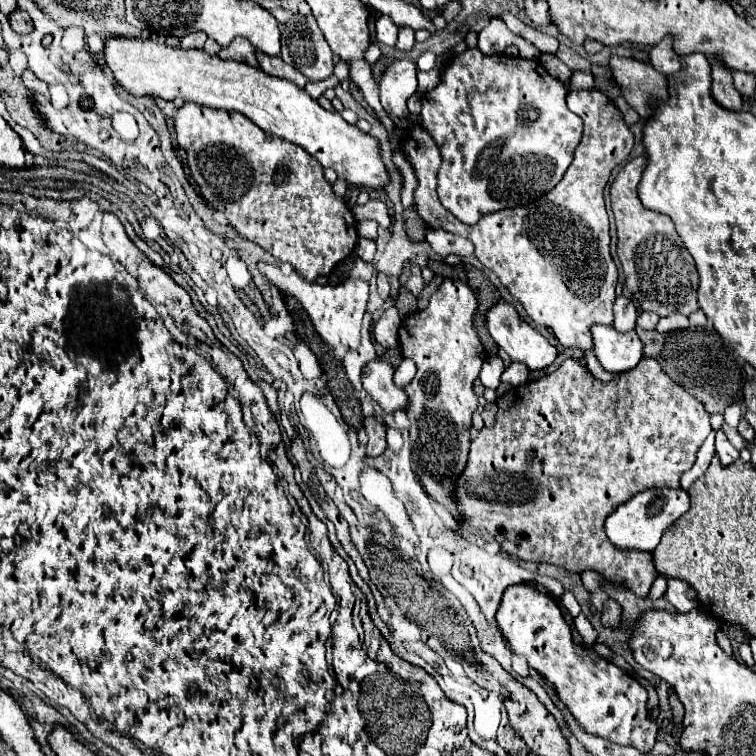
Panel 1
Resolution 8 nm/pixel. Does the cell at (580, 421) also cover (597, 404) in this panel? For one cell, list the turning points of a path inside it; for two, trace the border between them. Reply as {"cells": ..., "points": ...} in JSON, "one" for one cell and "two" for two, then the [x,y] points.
{"cells":"one","points":[[591,413]]}

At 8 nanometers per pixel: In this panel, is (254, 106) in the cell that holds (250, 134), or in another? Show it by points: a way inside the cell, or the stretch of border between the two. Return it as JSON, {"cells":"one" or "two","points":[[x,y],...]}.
{"cells":"two","points":[[214,108],[241,113],[248,117],[250,121],[253,121],[253,124],[258,125],[262,131],[269,133],[269,136],[289,141]]}

